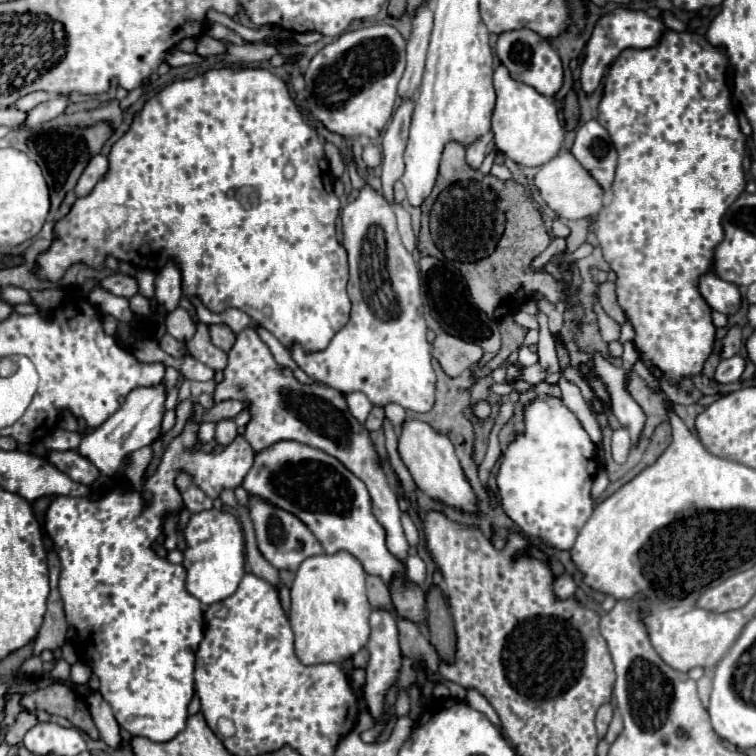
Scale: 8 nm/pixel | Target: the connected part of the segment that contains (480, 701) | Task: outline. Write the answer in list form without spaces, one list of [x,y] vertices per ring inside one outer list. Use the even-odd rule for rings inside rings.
[[[470,689],[468,695],[466,695],[466,703],[468,703],[470,707],[474,707],[476,711],[482,711],[482,713],[490,719],[490,723],[494,723],[494,725],[500,729],[500,719],[498,719],[498,715],[496,715],[496,711],[492,709],[492,705],[490,705],[478,691]]]

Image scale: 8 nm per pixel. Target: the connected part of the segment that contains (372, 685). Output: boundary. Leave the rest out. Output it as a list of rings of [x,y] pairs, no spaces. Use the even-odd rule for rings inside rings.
[[[372,611],[370,617],[370,639],[368,639],[368,653],[370,653],[370,661],[366,667],[366,685],[364,685],[364,699],[368,703],[368,711],[372,713],[372,717],[378,721],[382,715],[382,705],[384,705],[384,695],[386,691],[396,683],[398,675],[400,675],[400,663],[402,663],[402,653],[400,653],[400,645],[398,645],[398,627],[396,627],[396,619],[394,615],[390,615],[390,611]]]

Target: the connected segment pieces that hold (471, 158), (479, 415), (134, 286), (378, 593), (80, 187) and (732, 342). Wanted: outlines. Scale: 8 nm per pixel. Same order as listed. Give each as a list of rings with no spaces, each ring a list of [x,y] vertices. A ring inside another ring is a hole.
[[[478,141],[478,143],[474,143],[474,145],[470,145],[466,149],[466,157],[468,157],[468,163],[470,163],[472,169],[478,169],[480,167],[480,163],[484,159],[484,147],[486,145],[480,145],[480,141]]]
[[[478,401],[476,405],[472,405],[472,415],[478,421],[486,421],[490,417],[490,403],[488,401]]]
[[[114,273],[106,279],[100,281],[100,287],[118,295],[118,297],[126,297],[130,299],[132,295],[138,293],[138,283],[134,277],[128,277],[128,275],[122,275],[122,273]]]
[[[368,575],[366,577],[366,589],[368,589],[368,601],[370,601],[372,607],[388,607],[388,609],[392,609],[390,589],[388,589],[386,581],[378,579],[376,575]]]
[[[94,155],[94,159],[90,159],[90,163],[86,165],[86,171],[80,175],[74,193],[78,197],[86,197],[94,189],[94,185],[106,175],[106,171],[108,171],[108,159],[104,155]]]
[[[739,325],[730,327],[727,335],[722,340],[722,351],[720,354],[721,359],[730,358],[739,352],[743,344],[743,336],[741,331],[742,327]]]

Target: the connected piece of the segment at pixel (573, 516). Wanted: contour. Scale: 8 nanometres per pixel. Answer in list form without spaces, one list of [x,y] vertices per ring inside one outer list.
[[[558,397],[536,399],[524,415],[526,435],[510,443],[498,471],[500,507],[524,535],[540,537],[558,549],[572,549],[578,531],[594,511],[590,489],[596,477],[596,445]]]

